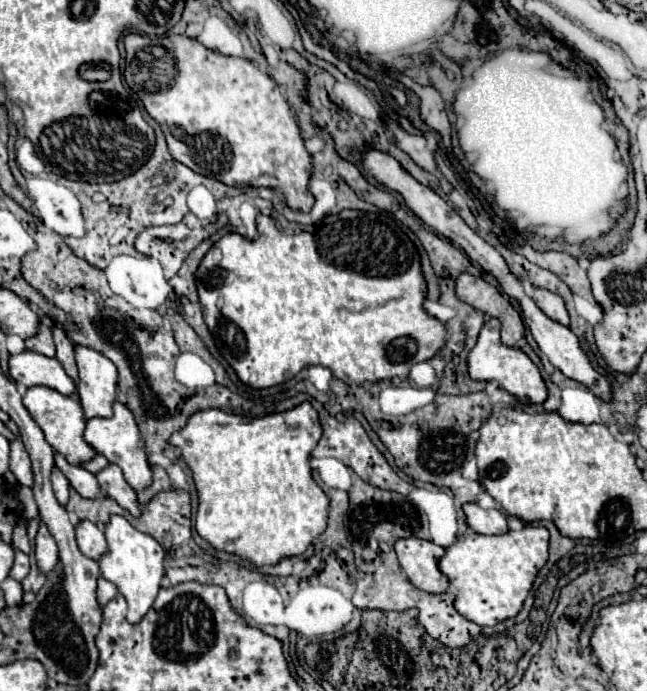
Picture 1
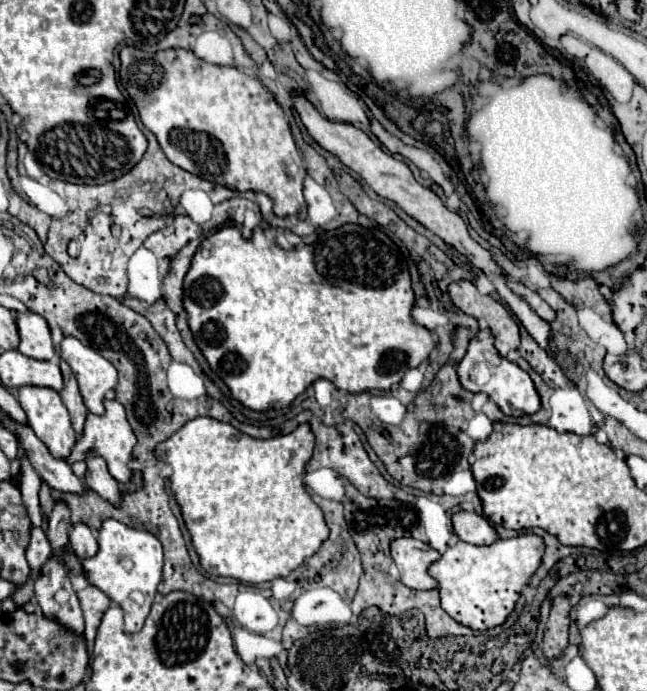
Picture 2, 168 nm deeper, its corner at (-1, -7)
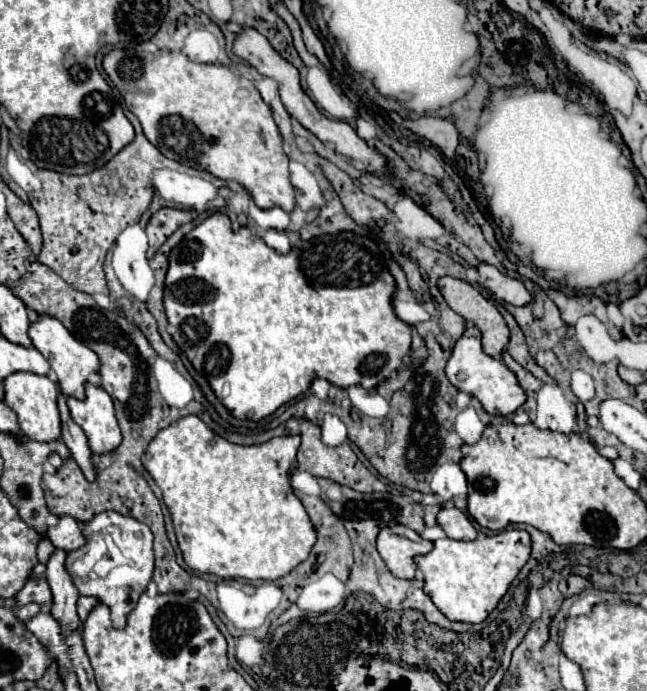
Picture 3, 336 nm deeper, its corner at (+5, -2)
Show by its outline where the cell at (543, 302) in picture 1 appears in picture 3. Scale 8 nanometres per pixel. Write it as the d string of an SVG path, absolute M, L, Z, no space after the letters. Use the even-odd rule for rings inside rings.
M481 262L477 266L477 274L479 274L479 284L491 294L495 294L497 300L505 300L513 306L525 306L531 302L531 294L525 290L523 282L501 274L495 266Z

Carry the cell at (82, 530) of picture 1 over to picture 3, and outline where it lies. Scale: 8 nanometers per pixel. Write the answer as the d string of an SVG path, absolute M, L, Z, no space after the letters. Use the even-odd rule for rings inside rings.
M63 516L59 518L57 526L51 526L47 530L47 538L53 542L55 548L59 550L65 550L65 552L71 552L71 550L77 550L85 544L85 538L81 534L81 526L75 518L71 516Z

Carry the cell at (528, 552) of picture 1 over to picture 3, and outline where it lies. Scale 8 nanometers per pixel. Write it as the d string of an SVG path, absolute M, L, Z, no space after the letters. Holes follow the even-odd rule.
M517 528L493 536L479 534L479 538L471 542L441 538L433 544L429 554L415 558L417 568L425 576L423 590L449 620L469 624L483 622L495 610L497 602L509 590L509 584L531 556L531 538L525 530Z

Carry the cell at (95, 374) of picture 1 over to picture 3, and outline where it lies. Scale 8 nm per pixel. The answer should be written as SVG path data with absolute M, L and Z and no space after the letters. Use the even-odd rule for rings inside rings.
M41 312L37 320L29 322L29 332L27 334L29 334L31 342L33 342L33 348L37 348L47 358L51 370L57 376L57 384L59 384L61 392L67 394L67 396L75 396L75 398L83 400L83 396L85 396L85 388L83 386L85 386L89 374L99 370L97 354L93 350L89 350L85 344L77 342L69 334L69 330L55 316L51 316L47 312Z

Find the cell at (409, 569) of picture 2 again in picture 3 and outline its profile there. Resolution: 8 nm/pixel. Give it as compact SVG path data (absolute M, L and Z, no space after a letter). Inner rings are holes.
M401 524L383 528L377 536L377 550L385 560L389 572L397 578L415 578L417 566L413 558L417 554L431 552L431 548L433 544L429 540L423 540L417 532Z

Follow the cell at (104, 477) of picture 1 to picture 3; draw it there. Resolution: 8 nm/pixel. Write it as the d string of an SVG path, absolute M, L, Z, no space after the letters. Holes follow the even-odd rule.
M63 394L59 396L59 412L61 412L61 428L63 428L61 438L63 438L65 446L71 450L71 454L73 454L75 462L79 464L79 468L83 470L83 474L89 480L95 480L95 472L93 472L93 466L91 466L91 450L89 450L87 438L85 438L83 430L69 416L69 408L65 404Z

